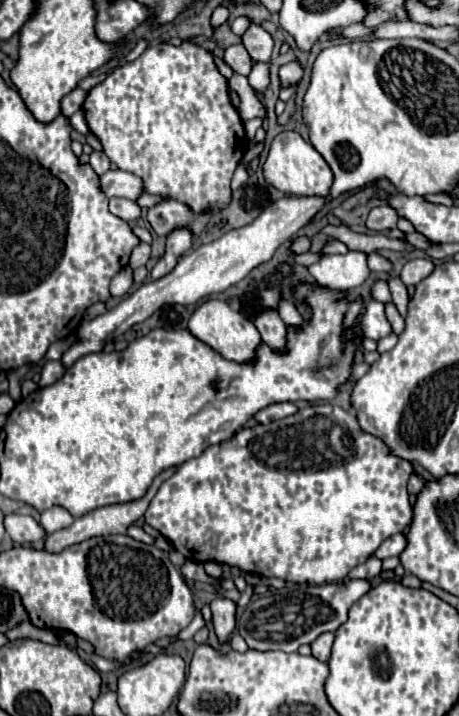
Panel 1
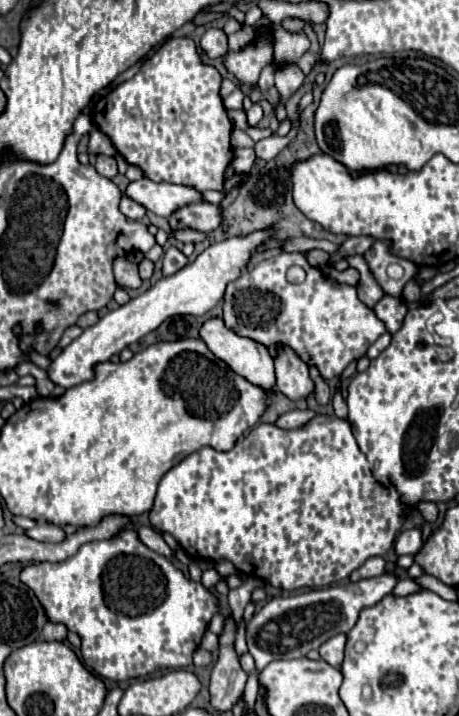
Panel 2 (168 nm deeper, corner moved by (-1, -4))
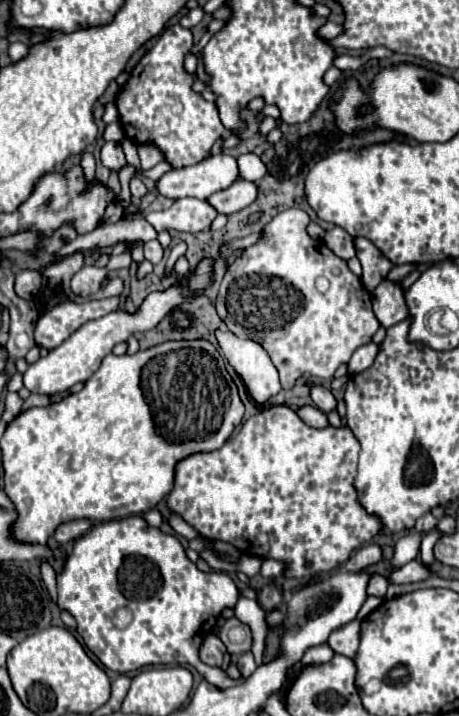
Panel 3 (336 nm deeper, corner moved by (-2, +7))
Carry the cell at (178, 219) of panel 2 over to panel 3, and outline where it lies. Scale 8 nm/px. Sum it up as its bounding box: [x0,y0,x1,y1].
[208,179,258,215]

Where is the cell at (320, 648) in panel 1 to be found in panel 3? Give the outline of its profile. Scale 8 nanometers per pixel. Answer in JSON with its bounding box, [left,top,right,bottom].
[328,619,360,657]

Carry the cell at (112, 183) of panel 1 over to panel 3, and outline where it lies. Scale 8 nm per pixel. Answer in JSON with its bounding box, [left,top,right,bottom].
[156,153,240,199]

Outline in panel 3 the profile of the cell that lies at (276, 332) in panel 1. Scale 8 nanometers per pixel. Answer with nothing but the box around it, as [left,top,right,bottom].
[310,387,338,413]

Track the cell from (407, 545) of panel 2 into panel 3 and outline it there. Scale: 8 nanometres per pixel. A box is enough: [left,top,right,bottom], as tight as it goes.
[416,513,438,533]

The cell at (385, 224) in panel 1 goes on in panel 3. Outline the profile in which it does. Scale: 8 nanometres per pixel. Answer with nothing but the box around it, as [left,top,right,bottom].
[324,227,356,261]

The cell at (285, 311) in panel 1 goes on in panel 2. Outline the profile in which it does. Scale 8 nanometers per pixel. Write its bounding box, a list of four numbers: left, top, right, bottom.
[309,366,331,405]

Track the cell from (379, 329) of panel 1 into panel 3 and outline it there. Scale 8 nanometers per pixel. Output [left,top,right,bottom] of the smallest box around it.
[216,209,380,389]

